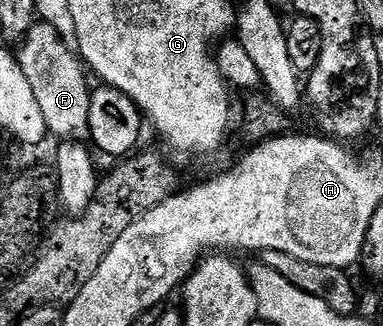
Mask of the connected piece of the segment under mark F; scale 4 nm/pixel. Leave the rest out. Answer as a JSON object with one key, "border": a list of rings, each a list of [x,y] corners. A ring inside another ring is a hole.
{"border":[[[44,21],[34,22],[25,38],[20,40],[18,62],[23,69],[23,77],[39,101],[43,113],[46,132],[58,135],[61,141],[85,141],[89,139],[89,97],[91,86],[85,80],[86,68],[72,46],[65,44],[59,33]]]}

